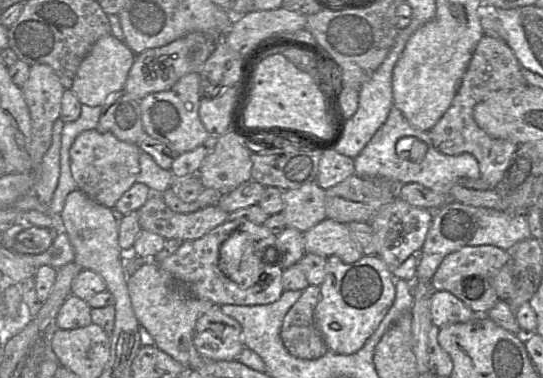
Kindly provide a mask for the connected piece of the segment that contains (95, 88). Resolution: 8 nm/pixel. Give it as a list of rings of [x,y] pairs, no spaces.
[[[112,34],[98,39],[82,60],[70,90],[81,104],[91,107],[102,106],[109,97],[123,91],[127,76],[135,60],[134,52]]]

